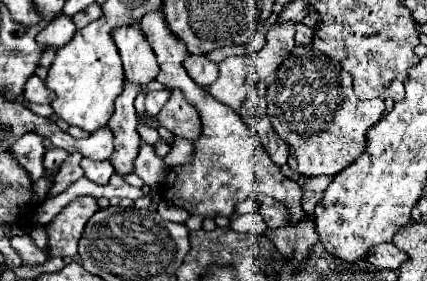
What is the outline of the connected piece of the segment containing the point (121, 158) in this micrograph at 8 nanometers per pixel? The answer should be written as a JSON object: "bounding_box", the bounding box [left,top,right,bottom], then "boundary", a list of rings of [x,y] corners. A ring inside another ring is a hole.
{"bounding_box":[110,84,140,176],"boundary":[[[124,84],[124,92],[116,100],[116,112],[110,118],[110,128],[114,132],[114,152],[110,156],[110,162],[114,166],[114,172],[118,176],[128,176],[134,172],[134,160],[138,156],[140,148],[140,136],[138,136],[138,116],[134,110],[134,98],[138,96],[140,88],[134,88],[134,84]]]}

